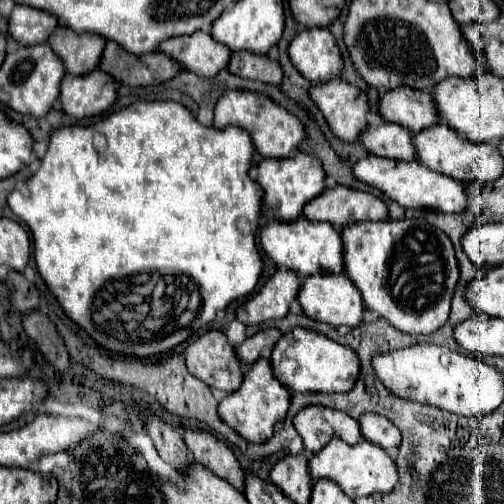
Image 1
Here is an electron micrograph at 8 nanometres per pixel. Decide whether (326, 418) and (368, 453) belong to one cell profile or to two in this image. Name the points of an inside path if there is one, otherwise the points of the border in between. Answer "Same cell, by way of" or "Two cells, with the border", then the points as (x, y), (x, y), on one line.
Two cells, with the border (312, 454), (320, 452), (334, 437), (339, 437), (350, 445), (355, 445), (362, 439)

